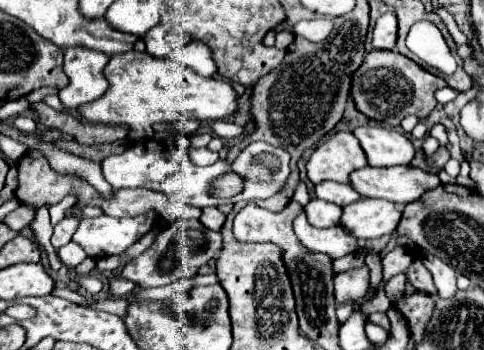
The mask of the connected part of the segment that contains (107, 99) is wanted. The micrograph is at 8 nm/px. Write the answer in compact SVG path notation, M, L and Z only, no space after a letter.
M129 51L111 57L105 67L105 77L111 87L97 101L81 106L79 113L87 121L112 125L127 125L131 141L153 137L153 123L175 121L217 121L233 117L237 111L237 91L229 81L219 77L201 77L193 69L173 61L155 59L149 53Z

